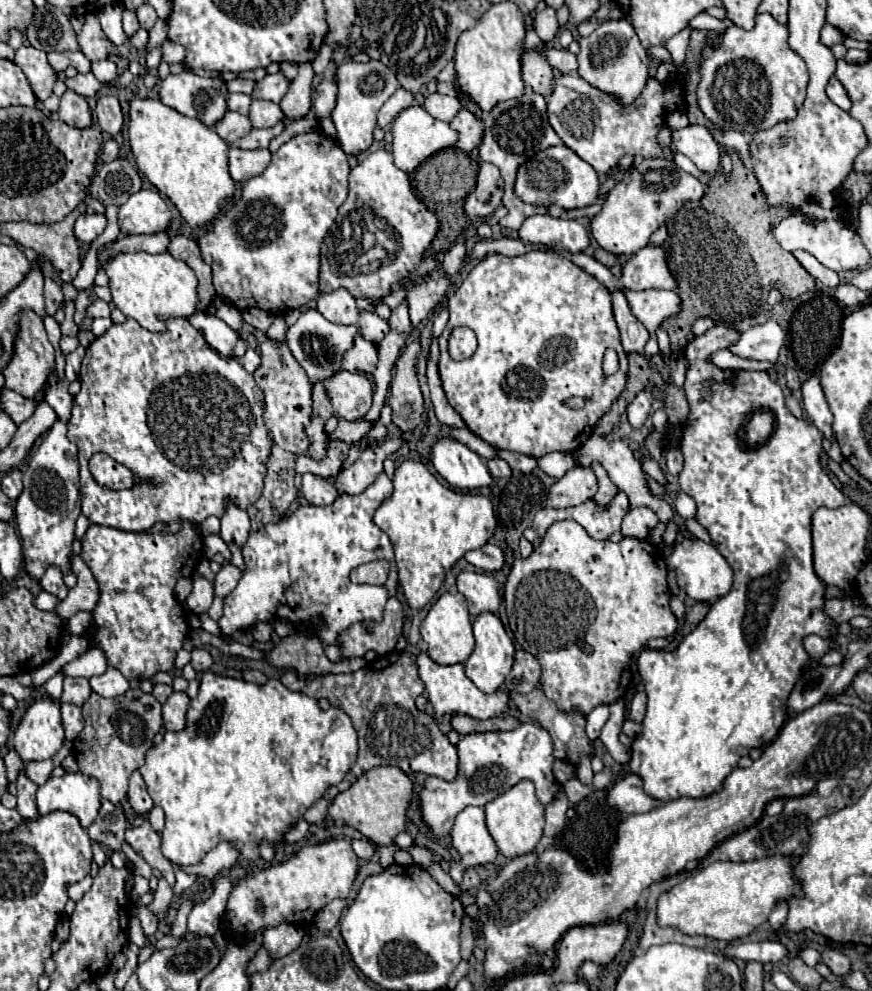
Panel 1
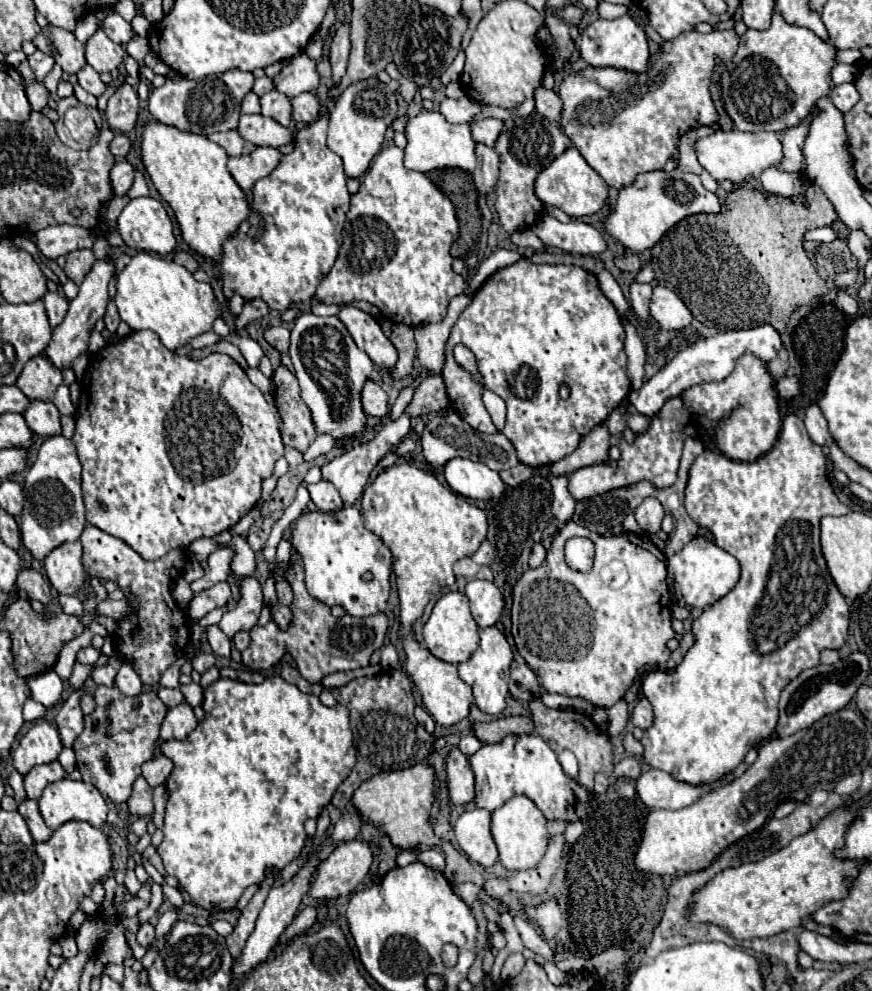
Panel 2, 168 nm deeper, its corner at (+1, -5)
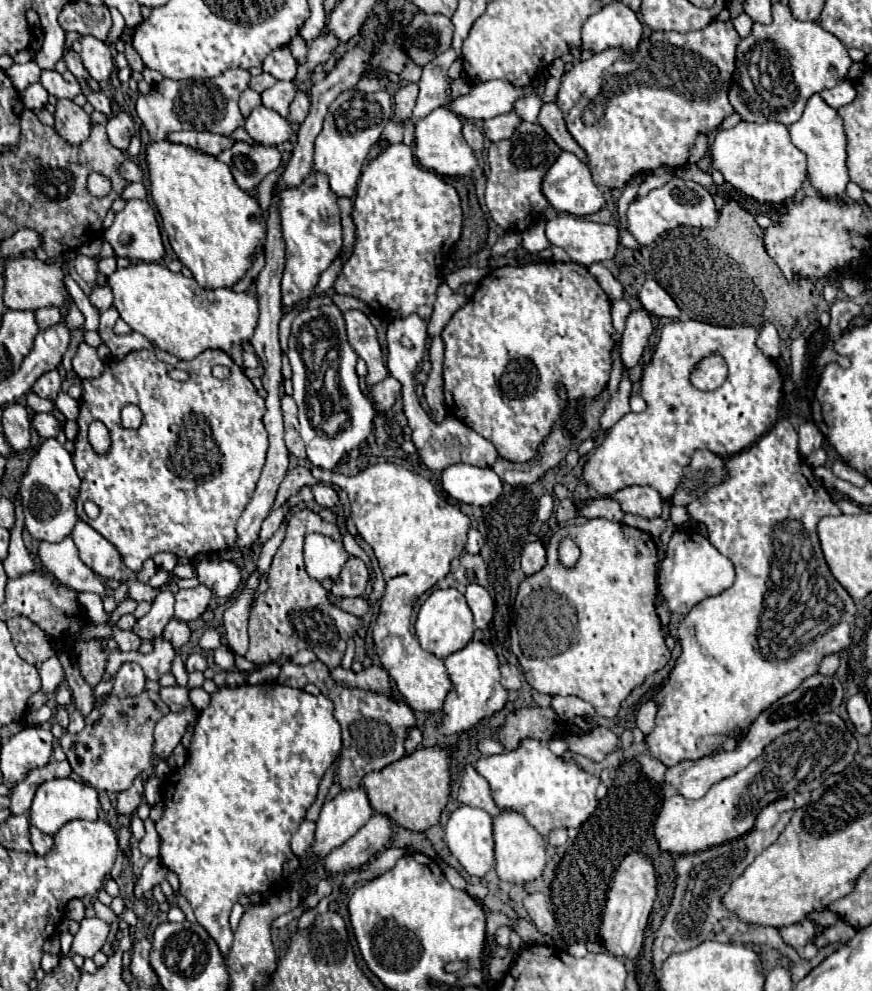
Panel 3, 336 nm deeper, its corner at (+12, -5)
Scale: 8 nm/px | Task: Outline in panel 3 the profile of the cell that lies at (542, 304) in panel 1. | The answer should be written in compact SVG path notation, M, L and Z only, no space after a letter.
M537 262L537 264L527 264L527 266L501 266L489 272L477 286L475 294L469 298L469 302L459 308L449 324L443 330L443 340L445 340L445 364L443 364L443 378L445 378L445 404L447 412L473 428L477 434L487 438L495 450L499 452L501 458L507 458L511 462L527 462L535 456L539 444L545 440L549 434L553 422L561 414L561 408L565 406L565 400L559 398L557 394L557 384L565 386L567 398L589 398L589 396L599 396L605 384L609 382L609 372L611 372L611 348L613 348L613 336L615 328L611 324L611 300L603 292L603 288L597 284L597 280L589 274L589 270L581 264L575 262Z

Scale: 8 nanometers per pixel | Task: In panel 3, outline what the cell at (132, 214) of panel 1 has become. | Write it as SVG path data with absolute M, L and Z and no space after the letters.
M129 200L127 206L115 214L115 220L111 228L105 230L103 238L113 246L117 258L141 260L141 262L161 262L161 258L165 256L155 210L145 200Z

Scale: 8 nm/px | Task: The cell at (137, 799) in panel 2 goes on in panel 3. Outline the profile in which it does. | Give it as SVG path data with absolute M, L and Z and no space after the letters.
M135 778L131 788L119 792L115 810L117 810L117 814L131 816L131 814L135 814L135 810L141 802L143 802L143 782L141 782L141 778Z

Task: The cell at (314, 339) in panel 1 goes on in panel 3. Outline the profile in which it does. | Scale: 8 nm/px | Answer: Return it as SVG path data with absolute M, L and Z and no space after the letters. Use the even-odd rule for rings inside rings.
M335 304L303 308L293 320L287 356L293 368L293 400L299 406L299 432L307 448L307 458L313 466L333 470L351 450L357 450L367 440L377 414L359 388L355 372L357 354L347 342L343 312ZM319 340L323 342L323 366L313 364L315 342Z

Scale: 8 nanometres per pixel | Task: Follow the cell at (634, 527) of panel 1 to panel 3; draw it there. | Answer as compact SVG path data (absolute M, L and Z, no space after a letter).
M629 486L621 492L615 492L613 498L625 514L641 514L647 518L661 516L661 494L649 486Z

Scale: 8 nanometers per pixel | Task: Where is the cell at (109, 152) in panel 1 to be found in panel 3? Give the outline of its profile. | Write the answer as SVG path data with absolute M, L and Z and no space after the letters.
M123 112L111 116L107 122L107 136L113 146L117 146L119 150L127 150L131 138L135 136L135 124L131 116Z

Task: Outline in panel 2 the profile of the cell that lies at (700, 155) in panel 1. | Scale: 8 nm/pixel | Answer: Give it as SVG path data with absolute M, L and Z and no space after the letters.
M714 132L710 136L698 138L696 144L696 156L702 168L706 168L716 182L732 180L734 184L740 184L742 180L760 174L764 168L776 166L782 160L782 146L778 140L778 134L774 132Z

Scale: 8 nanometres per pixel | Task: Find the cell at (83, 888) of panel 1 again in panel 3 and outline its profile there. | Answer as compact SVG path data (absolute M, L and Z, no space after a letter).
M71 900L67 904L67 918L75 920L75 922L81 922L85 918L85 908L83 908L81 900Z

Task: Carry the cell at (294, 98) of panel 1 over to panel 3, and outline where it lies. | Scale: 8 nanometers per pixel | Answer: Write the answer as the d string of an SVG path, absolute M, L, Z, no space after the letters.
M297 92L295 100L291 102L289 120L291 120L293 124L303 124L303 120L305 120L305 118L307 118L307 114L309 114L309 106L311 106L309 96L307 96L307 94L303 94L303 92Z

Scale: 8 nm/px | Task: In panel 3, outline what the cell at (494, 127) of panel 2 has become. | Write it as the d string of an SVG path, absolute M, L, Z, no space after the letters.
M515 112L503 114L503 116L495 116L495 118L489 118L489 120L483 120L483 132L485 132L485 136L491 142L505 140L505 138L513 136L517 124L521 124L521 122L523 120Z

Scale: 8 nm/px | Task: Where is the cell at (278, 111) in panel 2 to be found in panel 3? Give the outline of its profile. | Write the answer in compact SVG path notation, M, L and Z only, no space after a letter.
M277 82L273 88L269 88L261 94L261 100L267 108L273 108L281 116L287 116L289 104L293 102L295 92L297 92L297 86L293 82Z

